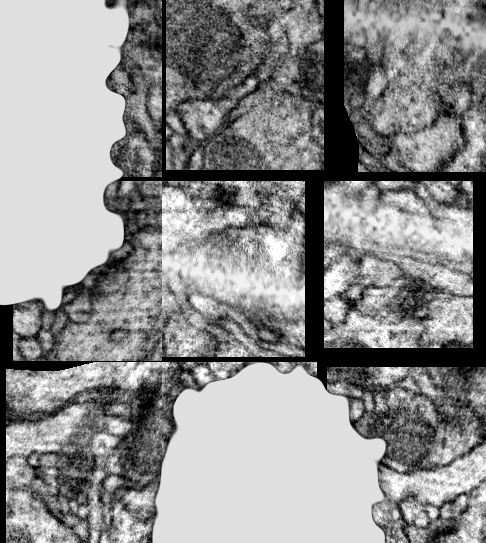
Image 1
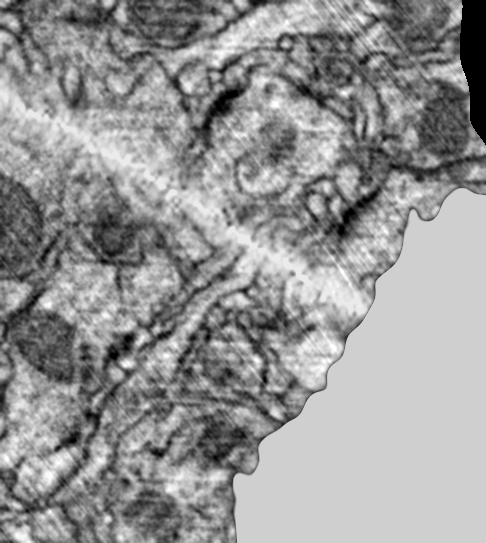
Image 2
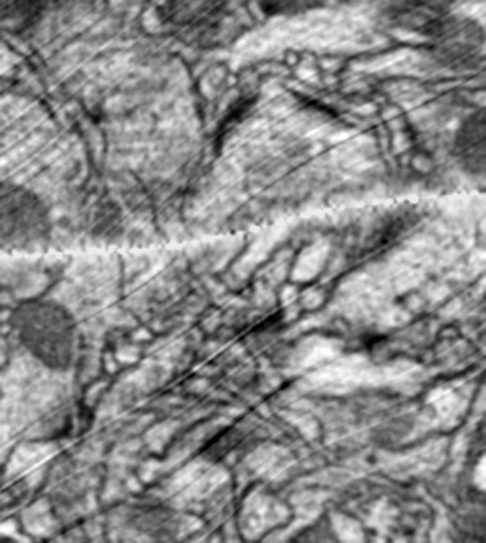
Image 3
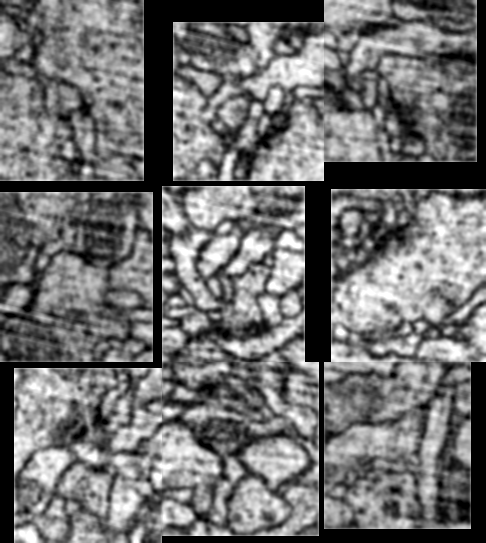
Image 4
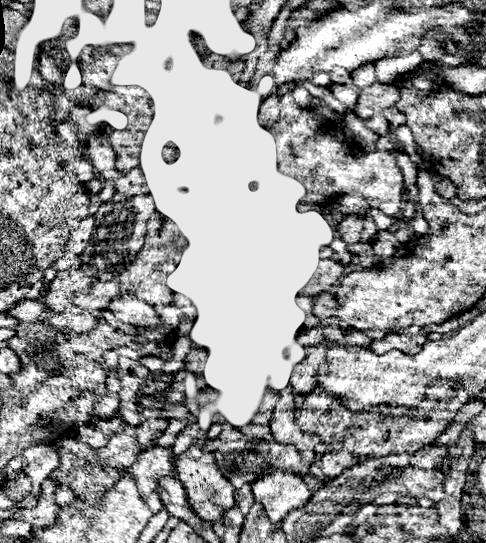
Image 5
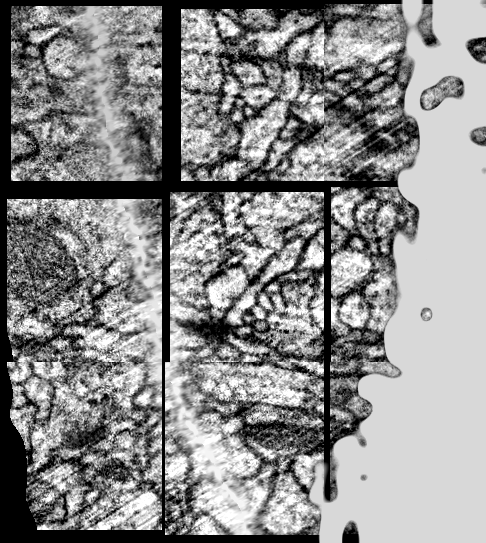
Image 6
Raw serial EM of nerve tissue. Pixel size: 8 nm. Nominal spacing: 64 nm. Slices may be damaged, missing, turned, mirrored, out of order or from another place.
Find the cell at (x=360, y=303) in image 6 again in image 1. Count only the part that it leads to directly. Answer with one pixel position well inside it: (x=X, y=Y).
(x=29, y=348)

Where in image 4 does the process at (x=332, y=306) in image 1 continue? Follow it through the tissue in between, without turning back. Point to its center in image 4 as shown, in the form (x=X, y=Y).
(x=161, y=475)

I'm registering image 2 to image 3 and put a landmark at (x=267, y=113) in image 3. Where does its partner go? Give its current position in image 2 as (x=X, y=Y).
(x=257, y=104)

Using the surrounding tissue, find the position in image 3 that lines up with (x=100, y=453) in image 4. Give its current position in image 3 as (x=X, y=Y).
(x=86, y=448)

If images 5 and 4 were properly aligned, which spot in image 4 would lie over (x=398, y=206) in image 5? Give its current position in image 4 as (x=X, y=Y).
(x=395, y=193)

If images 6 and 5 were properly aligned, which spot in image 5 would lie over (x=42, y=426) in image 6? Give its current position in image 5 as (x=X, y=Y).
(x=7, y=418)

